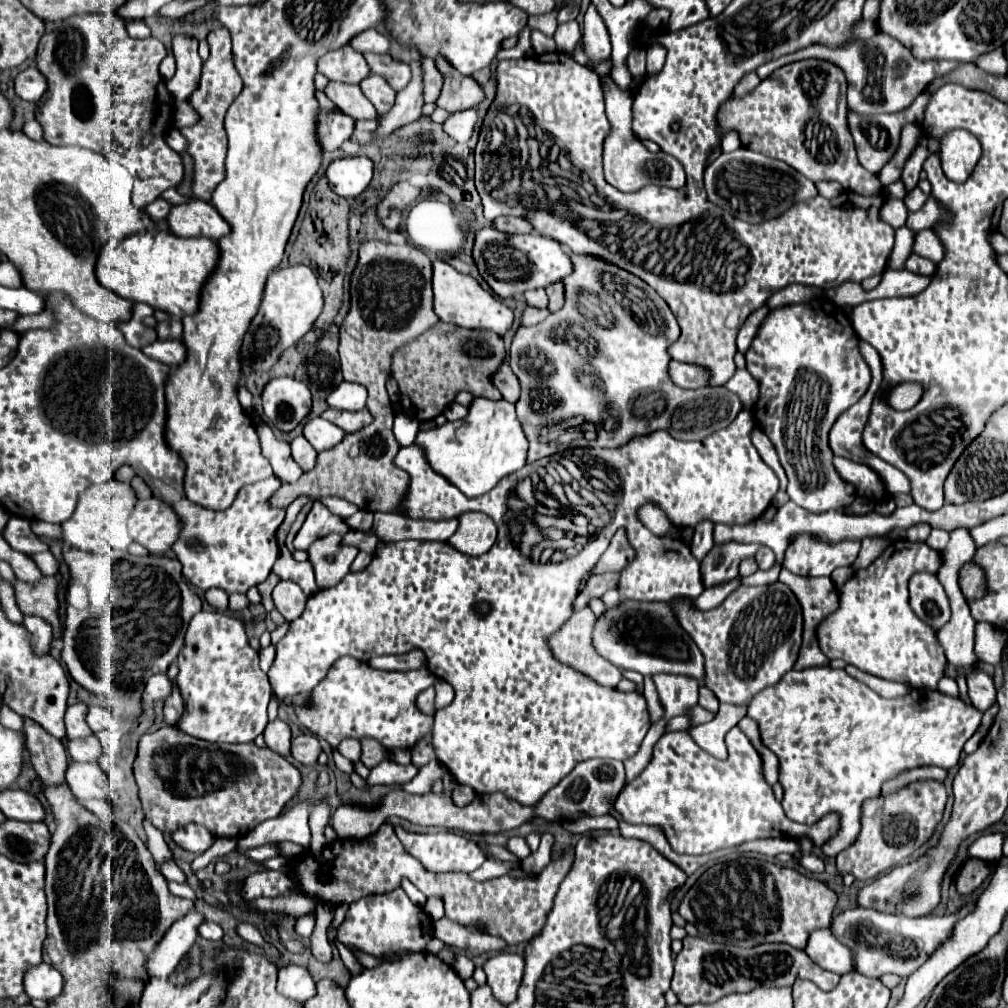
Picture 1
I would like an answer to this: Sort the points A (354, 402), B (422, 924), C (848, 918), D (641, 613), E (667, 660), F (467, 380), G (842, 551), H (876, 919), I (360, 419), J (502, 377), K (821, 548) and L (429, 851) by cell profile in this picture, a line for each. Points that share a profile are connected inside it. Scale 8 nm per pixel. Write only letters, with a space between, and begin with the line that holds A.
A
B
C H
D E
F
G K
I
J
L

